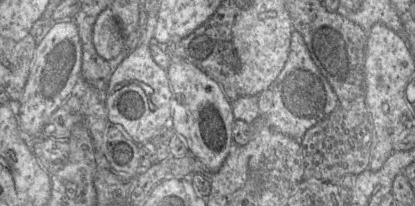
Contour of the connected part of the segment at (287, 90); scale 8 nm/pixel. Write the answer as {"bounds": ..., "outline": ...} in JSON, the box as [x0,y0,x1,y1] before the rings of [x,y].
{"bounds":[266,30,339,141],"outline":[[[293,30],[288,59],[270,88],[274,91],[273,105],[266,118],[276,131],[301,141],[304,134],[318,125],[339,107],[338,98],[314,64],[303,36]]]}

